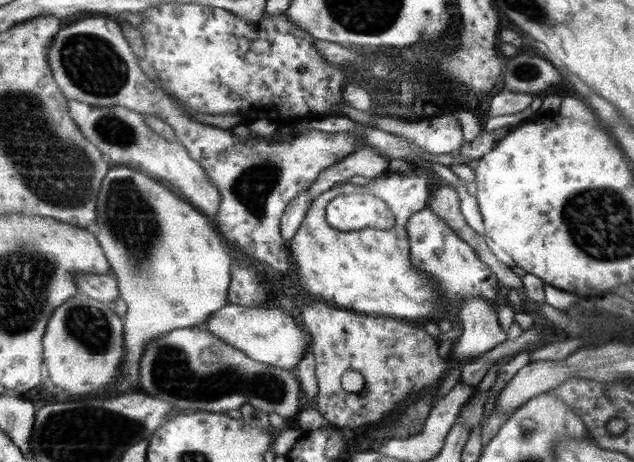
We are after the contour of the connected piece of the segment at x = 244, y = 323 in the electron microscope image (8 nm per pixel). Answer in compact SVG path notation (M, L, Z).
M274 302L266 307L228 303L213 312L201 326L246 356L278 368L294 369L307 351L306 347L311 346L311 336L305 325L299 324L293 314Z

